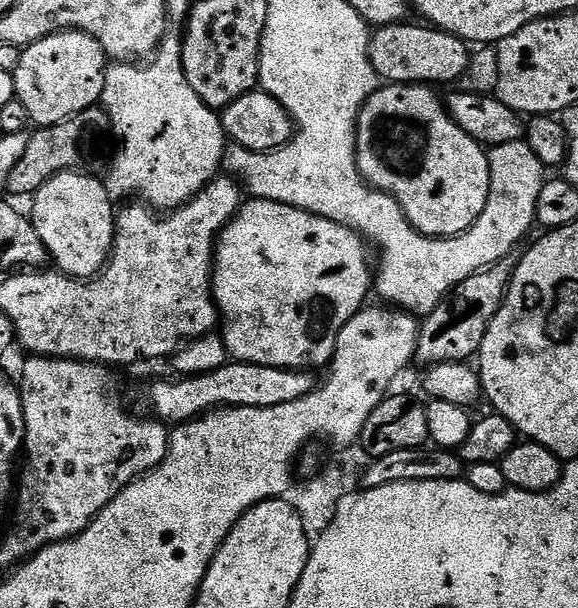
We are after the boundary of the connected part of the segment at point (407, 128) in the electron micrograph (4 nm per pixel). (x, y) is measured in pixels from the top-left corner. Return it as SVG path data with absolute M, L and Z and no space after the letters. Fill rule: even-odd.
M386 84L377 90L358 111L356 164L362 179L373 186L374 189L385 194L391 194L400 204L404 216L421 234L426 234L429 238L455 238L456 235L463 234L465 230L472 228L472 224L476 224L480 212L484 212L484 208L488 204L490 156L487 147L483 146L481 142L472 140L472 136L468 136L468 132L464 132L464 128L460 128L460 124L456 124L456 120L450 118L450 111L446 109L443 95L438 95L434 90L437 89L430 84Z

